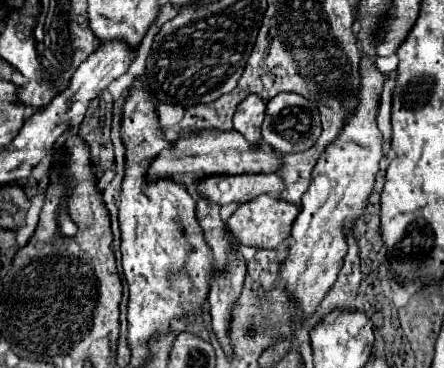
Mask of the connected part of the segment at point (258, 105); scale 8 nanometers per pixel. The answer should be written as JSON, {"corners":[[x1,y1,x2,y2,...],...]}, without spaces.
{"corners":[[252,93,236,109,234,129,240,131,252,145,262,141,260,125,264,121,264,111,266,111,266,103]]}

